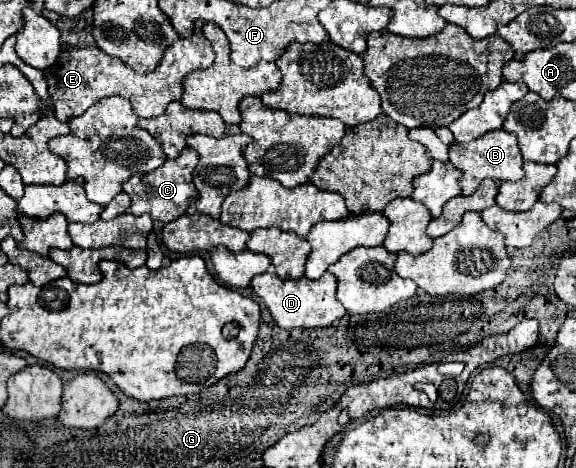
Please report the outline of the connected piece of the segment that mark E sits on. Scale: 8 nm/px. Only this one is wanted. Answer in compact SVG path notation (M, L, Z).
M203 21L195 23L193 35L191 37L179 37L171 49L163 55L163 61L155 67L151 73L137 73L129 69L125 63L119 59L109 57L103 53L99 47L71 47L67 51L61 51L59 61L45 71L47 83L49 83L49 107L55 119L59 121L69 121L73 117L79 117L85 113L95 101L109 97L109 95L119 95L131 101L131 109L137 117L157 117L165 111L165 107L171 101L177 101L181 97L181 83L185 75L189 75L195 69L205 69L213 63L215 55L211 49L211 43L203 37Z

